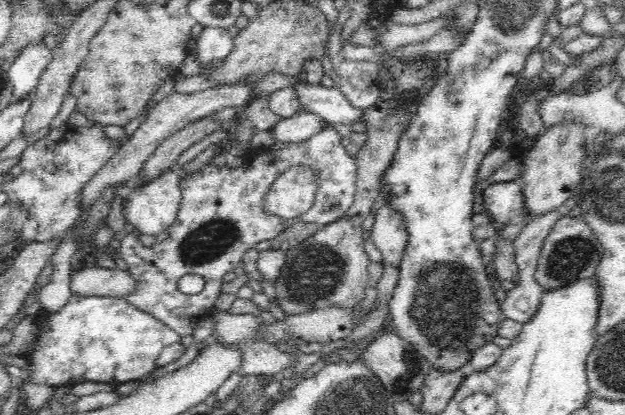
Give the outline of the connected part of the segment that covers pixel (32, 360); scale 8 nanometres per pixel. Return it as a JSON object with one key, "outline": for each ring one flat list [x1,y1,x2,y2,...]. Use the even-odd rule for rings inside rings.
{"outline":[[72,294,68,304,56,312,46,311,45,315,37,313,39,335,35,338,33,349,22,356,27,360,28,380,23,385,47,384,53,388,82,382,106,382,115,385,136,380,150,374,156,369,156,358,165,346,179,342,180,336,175,330,166,326,160,319,154,318,146,310,138,310,130,305,126,298,82,297]]}

